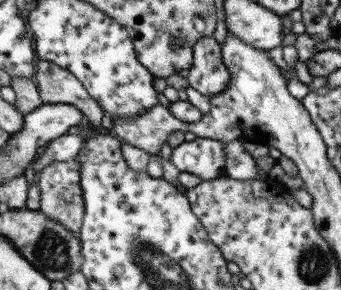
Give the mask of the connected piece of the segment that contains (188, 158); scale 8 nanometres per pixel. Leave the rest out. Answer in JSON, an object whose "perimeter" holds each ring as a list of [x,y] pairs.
{"perimeter":[[[210,139],[184,141],[174,148],[172,163],[181,172],[194,173],[200,181],[224,176],[224,145]]]}

